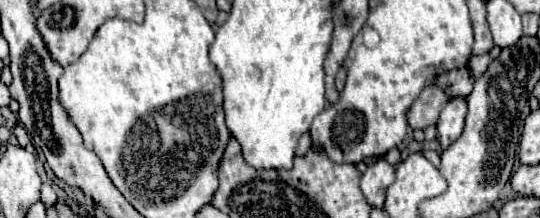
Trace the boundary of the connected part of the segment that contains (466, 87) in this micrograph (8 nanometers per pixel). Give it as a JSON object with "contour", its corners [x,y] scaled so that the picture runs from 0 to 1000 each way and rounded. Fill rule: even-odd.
{"contour":[[[856,303],[856,312],[844,312],[837,330],[811,339],[800,376],[811,385],[830,431],[830,450],[837,450],[837,440],[867,440],[874,422],[878,358],[870,349],[867,303]]]}

